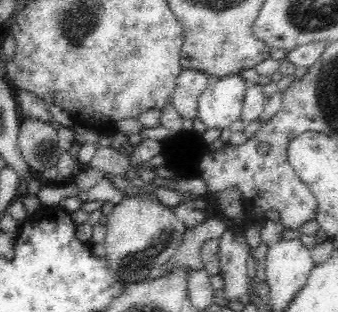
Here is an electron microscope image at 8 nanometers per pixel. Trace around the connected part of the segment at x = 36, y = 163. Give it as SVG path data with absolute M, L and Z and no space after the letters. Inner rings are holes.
M38 119L21 120L18 146L22 158L36 173L57 166L64 153L58 146L57 128L54 123Z

